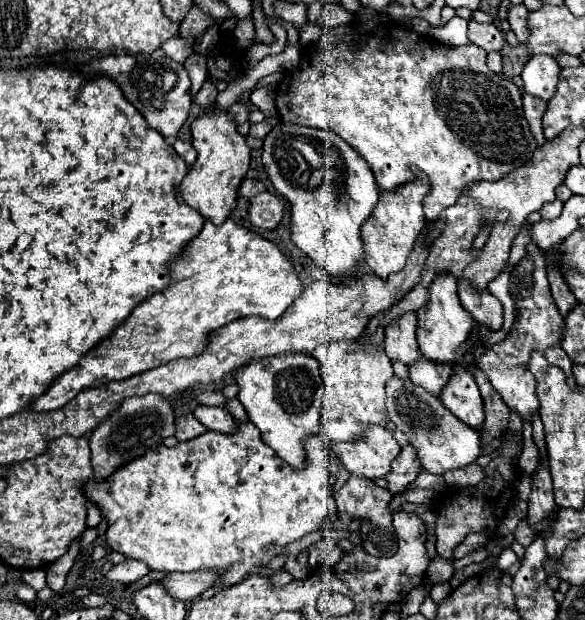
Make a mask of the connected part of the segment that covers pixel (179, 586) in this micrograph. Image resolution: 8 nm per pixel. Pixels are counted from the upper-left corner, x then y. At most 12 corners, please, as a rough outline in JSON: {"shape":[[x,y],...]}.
{"shape":[[212,571],[168,573],[162,581],[180,601],[194,601],[216,583]]}

